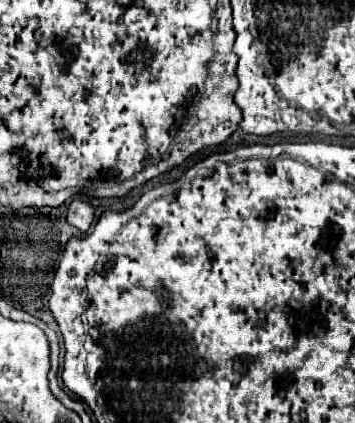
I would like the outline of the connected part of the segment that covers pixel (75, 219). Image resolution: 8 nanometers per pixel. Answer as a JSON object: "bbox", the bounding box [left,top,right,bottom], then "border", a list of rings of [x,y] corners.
{"bbox":[67,199,93,231],"border":[[[75,199],[71,201],[69,205],[69,211],[67,211],[67,221],[77,227],[79,231],[87,231],[93,223],[93,205],[89,201],[81,201],[81,199]]]}

